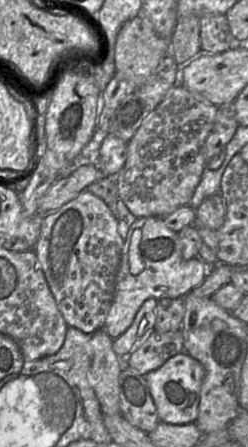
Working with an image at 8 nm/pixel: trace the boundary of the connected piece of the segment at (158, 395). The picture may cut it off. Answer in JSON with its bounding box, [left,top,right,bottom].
[145,352,204,425]

